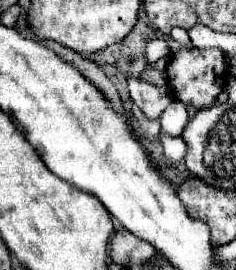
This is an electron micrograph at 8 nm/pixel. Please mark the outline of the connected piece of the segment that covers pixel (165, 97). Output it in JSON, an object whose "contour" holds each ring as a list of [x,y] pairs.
{"contour":[[[129,77],[129,93],[133,103],[147,115],[147,119],[157,121],[159,115],[171,105],[171,101],[175,101],[171,97],[171,89],[169,87],[155,87],[155,85],[147,85],[137,77]]]}

